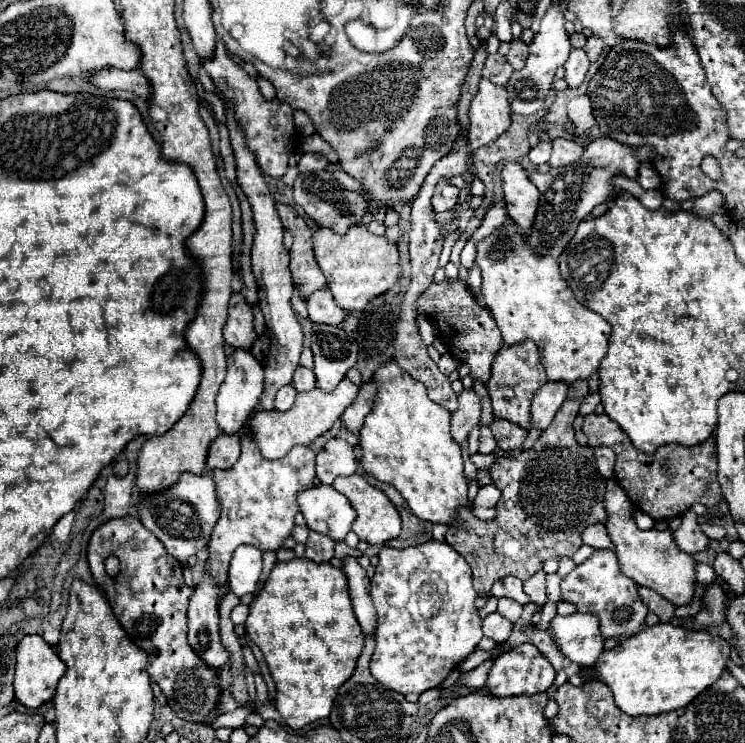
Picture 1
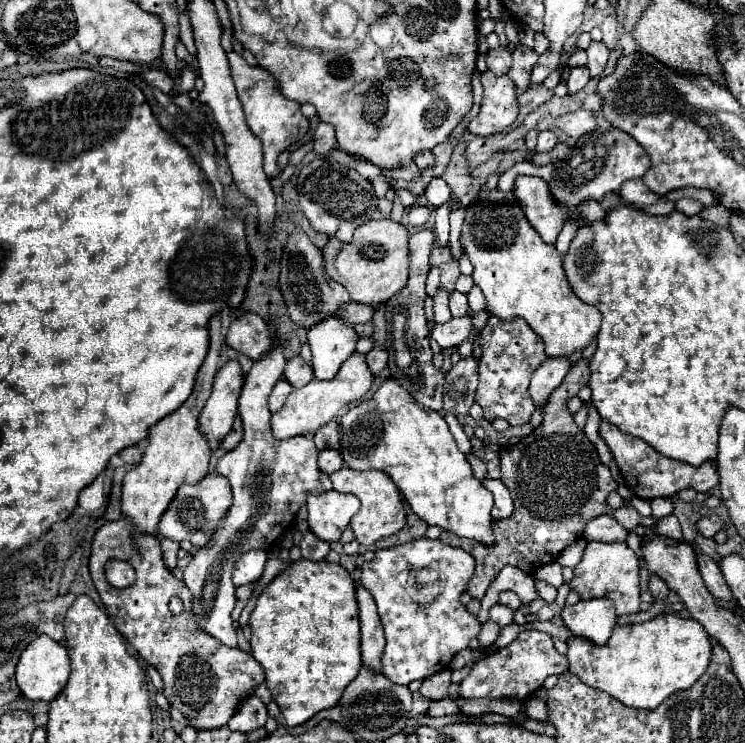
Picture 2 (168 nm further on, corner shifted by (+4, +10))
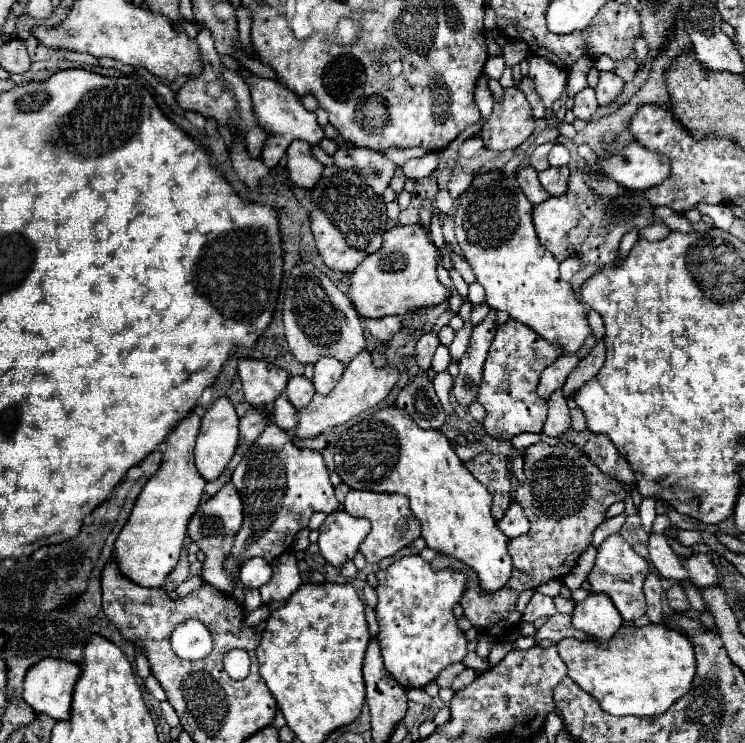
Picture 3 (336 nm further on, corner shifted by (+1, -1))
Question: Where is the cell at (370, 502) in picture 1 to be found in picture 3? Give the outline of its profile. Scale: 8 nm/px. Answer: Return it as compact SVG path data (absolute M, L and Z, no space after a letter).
M351 490L343 502L343 508L351 516L367 518L373 524L371 534L361 544L361 554L371 564L381 562L383 558L397 554L401 548L409 546L413 540L419 538L419 530L421 530L419 520L413 516L413 512L409 508L409 500L401 494L375 494L375 492L367 492L367 490L363 490L363 492Z

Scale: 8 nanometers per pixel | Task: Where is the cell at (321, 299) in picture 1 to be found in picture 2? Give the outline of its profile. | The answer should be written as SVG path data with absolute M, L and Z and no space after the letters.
M350 301L348 305L340 305L336 313L338 313L338 317L340 317L340 319L344 319L344 321L346 321L346 323L350 323L350 325L354 325L354 323L368 323L368 321L372 319L374 307Z

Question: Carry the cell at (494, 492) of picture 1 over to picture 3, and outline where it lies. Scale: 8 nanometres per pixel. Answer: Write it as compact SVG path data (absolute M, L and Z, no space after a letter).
M513 502L509 506L509 510L505 512L505 516L501 518L499 522L499 530L507 536L507 538L517 538L517 536L523 536L529 532L529 518L525 516L523 508Z

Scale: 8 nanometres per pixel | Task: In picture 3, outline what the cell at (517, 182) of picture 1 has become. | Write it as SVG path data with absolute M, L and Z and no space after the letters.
M573 170L569 178L569 192L563 198L549 198L545 204L535 206L533 224L541 244L563 262L569 256L579 256L587 264L609 266L617 258L621 238L633 228L641 230L655 222L653 216L655 206L649 204L643 190L623 190L619 198L607 198L595 194L585 184L585 174L581 170Z

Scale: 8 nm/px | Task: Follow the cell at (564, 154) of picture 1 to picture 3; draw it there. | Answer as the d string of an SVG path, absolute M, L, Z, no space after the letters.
M547 168L539 172L541 186L551 194L551 196L565 196L567 194L567 182L569 182L569 168Z

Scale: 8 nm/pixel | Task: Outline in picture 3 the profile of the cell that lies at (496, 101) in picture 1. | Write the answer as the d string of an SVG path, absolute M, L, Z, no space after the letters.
M505 88L501 104L493 106L493 114L481 128L485 148L503 152L521 146L535 130L535 118L529 102L519 88Z

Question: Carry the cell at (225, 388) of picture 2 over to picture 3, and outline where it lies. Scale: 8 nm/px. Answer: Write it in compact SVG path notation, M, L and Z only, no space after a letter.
M223 396L223 398L215 400L213 406L205 412L205 416L201 420L197 444L195 444L195 466L207 482L217 480L221 476L221 472L227 468L227 464L231 462L231 458L235 454L237 438L239 438L239 418L235 414L235 406Z

